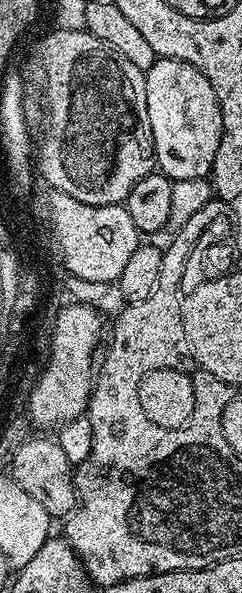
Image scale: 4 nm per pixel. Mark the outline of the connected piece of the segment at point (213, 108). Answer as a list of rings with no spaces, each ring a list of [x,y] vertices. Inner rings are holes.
[[[160,58],[145,74],[147,83],[147,115],[151,119],[153,132],[153,149],[157,152],[156,168],[164,173],[170,181],[208,178],[213,172],[215,151],[219,151],[219,139],[223,131],[223,115],[219,107],[219,99],[215,99],[215,87],[191,63],[183,63],[175,59]]]

